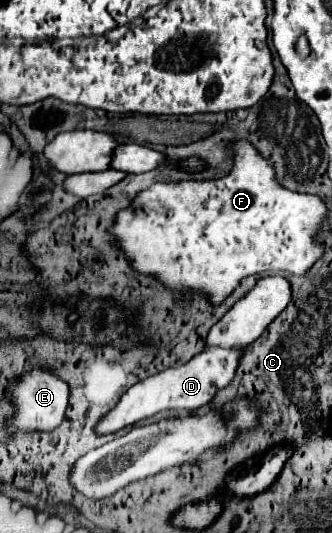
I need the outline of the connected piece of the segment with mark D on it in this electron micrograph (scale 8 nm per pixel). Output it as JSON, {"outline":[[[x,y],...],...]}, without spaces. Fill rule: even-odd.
{"outline":[[[209,347],[207,351],[195,355],[189,363],[185,363],[177,369],[167,369],[167,371],[161,371],[149,379],[135,383],[119,399],[119,403],[111,411],[107,411],[107,415],[103,415],[103,419],[99,419],[99,423],[95,425],[95,433],[97,435],[115,433],[123,427],[131,427],[131,425],[139,423],[141,419],[147,419],[159,411],[165,411],[165,409],[177,409],[177,411],[183,411],[183,409],[191,411],[193,409],[195,411],[203,405],[207,405],[213,399],[213,395],[233,379],[239,357],[241,357],[239,349]]]}

